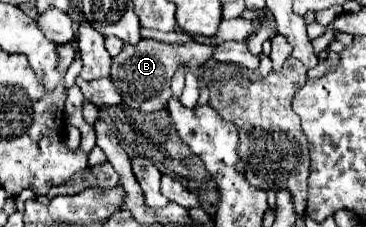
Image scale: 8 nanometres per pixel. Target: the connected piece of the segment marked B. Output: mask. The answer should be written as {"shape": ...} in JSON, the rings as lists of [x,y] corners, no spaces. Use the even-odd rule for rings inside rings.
{"shape":[[[144,38],[136,46],[124,44],[122,52],[112,62],[116,90],[120,92],[122,100],[126,104],[130,104],[132,108],[138,108],[142,112],[156,112],[156,110],[164,108],[168,102],[168,88],[170,88],[174,70],[180,64],[180,58],[184,58],[184,62],[188,62],[188,66],[200,68],[212,58],[214,50],[216,50],[216,46],[206,46],[206,44],[198,44],[198,42],[164,44],[164,42],[148,40],[148,38]]]}

